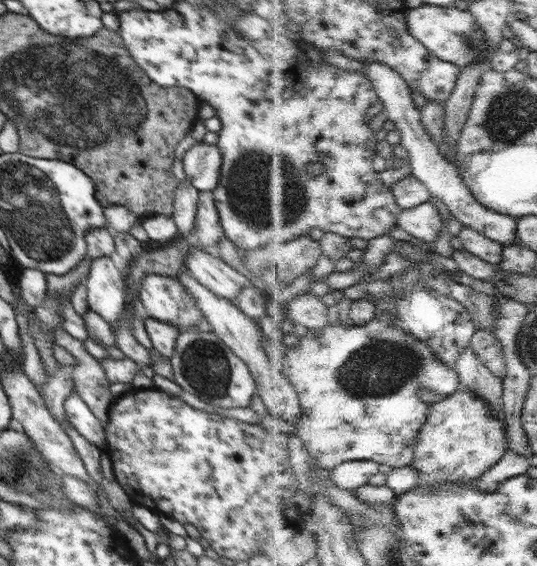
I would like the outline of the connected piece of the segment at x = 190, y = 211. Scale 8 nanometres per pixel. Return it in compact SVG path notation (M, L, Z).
M188 180L179 182L179 185L173 204L175 211L170 220L178 236L186 237L194 229L200 192Z

